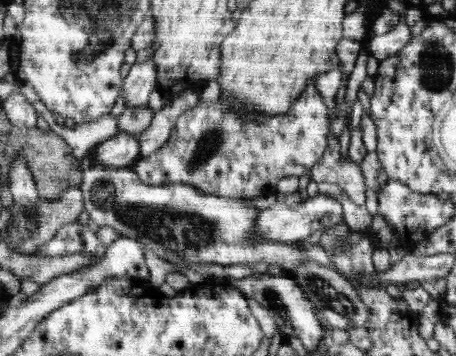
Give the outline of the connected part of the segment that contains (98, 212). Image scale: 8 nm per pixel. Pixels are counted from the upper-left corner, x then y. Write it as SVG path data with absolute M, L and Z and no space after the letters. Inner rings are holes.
M90 165L83 170L83 183L79 189L84 197L85 211L98 226L112 227L121 235L140 241L160 259L170 263L265 263L269 271L291 276L305 258L310 258L337 272L331 257L319 245L293 247L288 243L266 241L255 246L246 245L245 233L256 224L259 211L249 207L245 198L200 195L197 189L187 184L148 186L132 169L100 165Z

